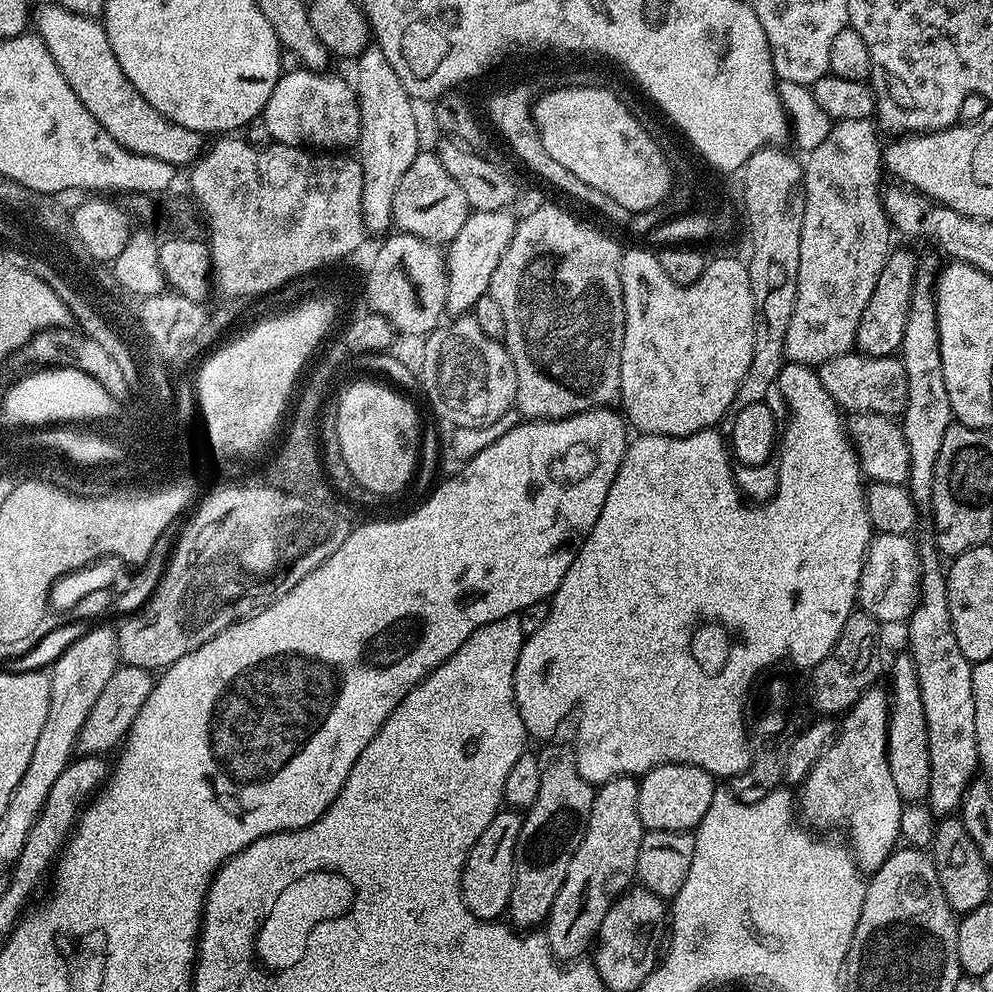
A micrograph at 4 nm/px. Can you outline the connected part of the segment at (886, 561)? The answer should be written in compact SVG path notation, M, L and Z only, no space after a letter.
M881 532L873 535L868 543L856 599L862 611L879 620L881 625L903 625L920 601L920 548L912 539L911 535Z

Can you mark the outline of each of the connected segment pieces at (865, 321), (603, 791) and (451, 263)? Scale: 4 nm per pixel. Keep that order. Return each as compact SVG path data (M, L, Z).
M898 248L889 251L886 266L882 266L882 274L878 274L878 282L874 282L874 294L870 302L866 302L866 310L858 324L855 347L866 356L896 356L902 346L902 334L906 331L906 314L910 314L910 298L916 285L918 263L914 253Z
M631 776L607 780L596 788L584 841L578 846L574 858L570 858L566 882L562 882L562 890L558 890L558 898L554 898L554 906L546 921L548 945L557 961L579 961L583 957L580 955L593 947L602 918L606 918L613 902L636 880L638 850L646 831L638 818L639 789L639 783Z
M469 211L466 222L462 226L462 230L458 230L458 234L447 245L446 248L446 271L448 273L448 289L446 290L446 302L448 303L447 311L453 312L453 317L461 317L471 313L472 308L478 302L478 298L489 295L488 287L492 281L494 270L498 266L500 256L506 250L506 246L510 246L512 236L516 233L517 217L512 217L511 211L502 212L473 212Z

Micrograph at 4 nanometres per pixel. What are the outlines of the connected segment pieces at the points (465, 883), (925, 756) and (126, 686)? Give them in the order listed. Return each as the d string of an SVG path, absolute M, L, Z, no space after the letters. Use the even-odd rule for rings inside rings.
M500 810L478 834L478 842L470 849L462 874L458 878L460 893L470 910L480 920L496 922L508 911L510 890L514 886L514 850L524 825L523 815L516 810Z
M903 654L892 664L892 688L890 687L890 707L888 710L888 761L894 786L901 801L924 802L930 794L930 738L926 726L926 710L922 707L922 690L918 690L918 670L911 655Z
M129 664L117 667L102 694L98 694L98 702L94 702L90 714L86 714L86 722L82 722L82 728L78 730L76 752L80 756L104 756L112 747L115 749L132 729L134 718L138 718L138 710L142 710L146 698L150 698L153 683L154 676L149 669Z

